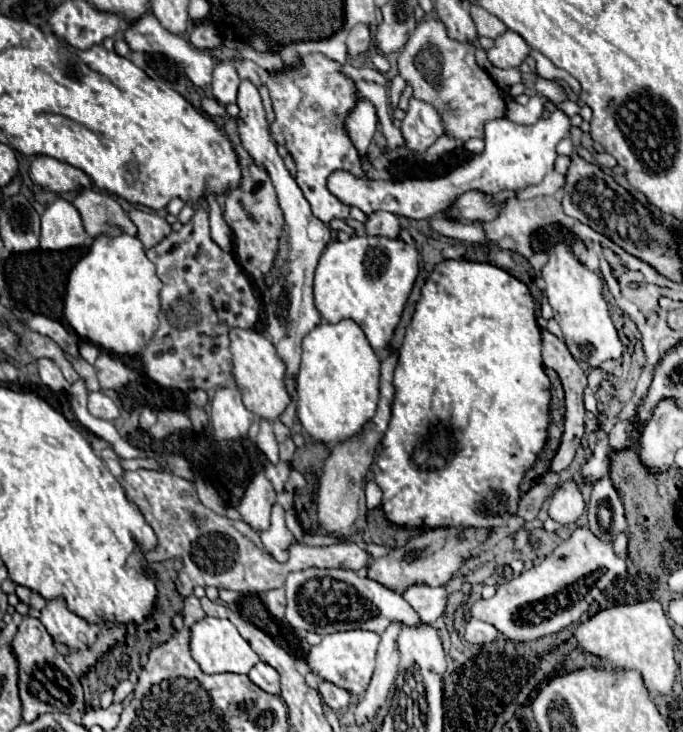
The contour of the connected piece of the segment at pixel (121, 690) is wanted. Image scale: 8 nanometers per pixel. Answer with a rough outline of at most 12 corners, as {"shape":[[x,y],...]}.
{"shape":[[129,680],[114,689],[114,703],[121,703],[134,690]]}

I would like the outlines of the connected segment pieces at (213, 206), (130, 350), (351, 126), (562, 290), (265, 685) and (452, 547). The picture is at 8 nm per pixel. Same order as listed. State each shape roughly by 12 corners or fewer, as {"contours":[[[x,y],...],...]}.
{"contours":[[[207,196],[211,238],[231,252],[233,232],[215,196]],[[101,236],[69,274],[65,320],[139,354],[161,280],[135,236]],[[358,101],[346,124],[361,157],[378,125],[375,107]],[[567,244],[549,250],[545,296],[579,364],[601,368],[623,344],[603,280]],[[257,662],[251,678],[265,692],[279,694],[279,674]],[[425,530],[369,578],[403,594],[445,586],[489,532]]]}

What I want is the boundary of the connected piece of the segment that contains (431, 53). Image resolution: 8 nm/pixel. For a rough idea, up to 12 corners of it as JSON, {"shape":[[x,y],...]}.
{"shape":[[417,24],[399,76],[459,144],[505,116],[475,46]]}

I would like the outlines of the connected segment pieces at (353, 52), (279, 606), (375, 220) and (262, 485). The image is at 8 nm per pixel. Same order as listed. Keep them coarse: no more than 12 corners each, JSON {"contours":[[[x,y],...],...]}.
{"contours":[[[357,24],[347,38],[349,56],[367,54],[371,28]],[[269,590],[265,606],[275,618],[285,616],[285,590]],[[373,212],[365,222],[369,236],[397,238],[399,216]],[[263,474],[247,486],[237,510],[253,530],[269,528],[275,490]]]}

